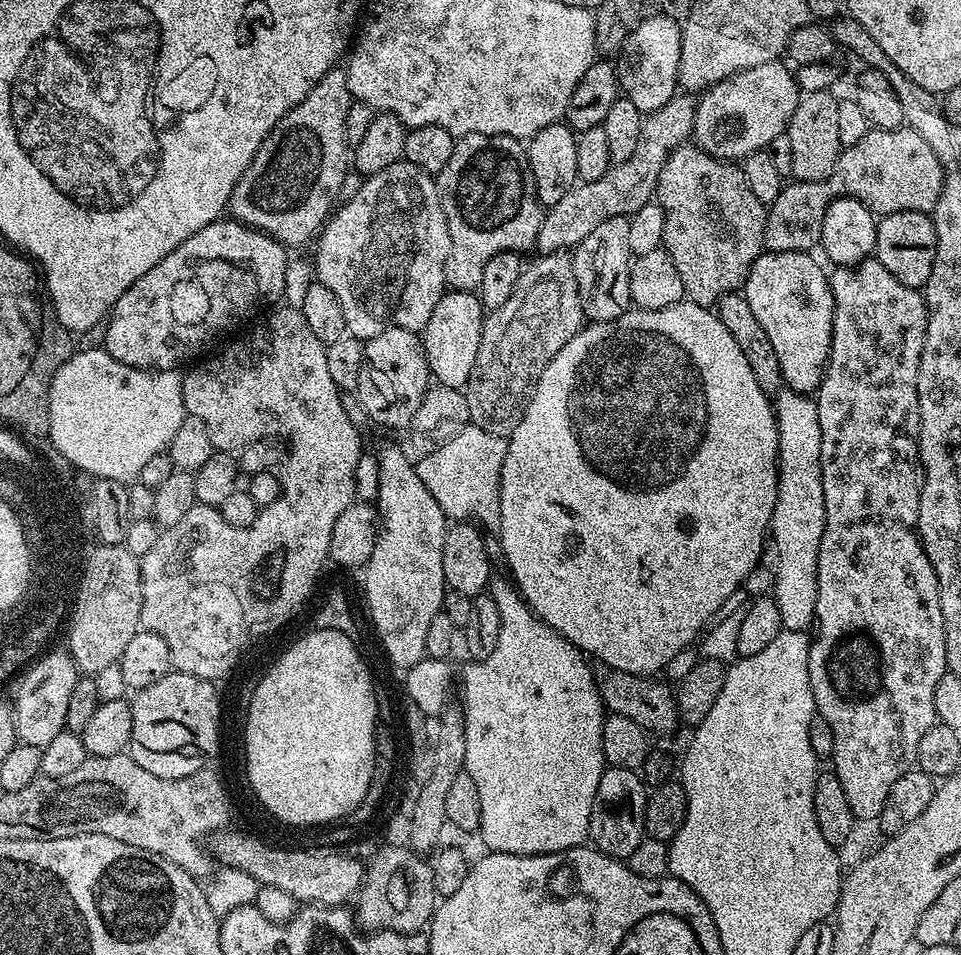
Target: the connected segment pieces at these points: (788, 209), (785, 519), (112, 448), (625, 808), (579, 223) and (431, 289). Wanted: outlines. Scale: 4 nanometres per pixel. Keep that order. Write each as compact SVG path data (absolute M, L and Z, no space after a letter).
M901 126L899 128L872 128L866 134L866 138L862 138L859 142L854 142L854 146L844 148L841 151L838 162L834 166L834 170L828 175L822 182L812 183L785 183L784 189L778 194L778 198L774 198L772 204L767 205L764 213L764 246L767 251L778 252L781 251L782 244L780 240L804 240L807 236L815 237L820 227L820 219L824 217L824 211L828 209L829 203L833 198L839 198L841 196L849 196L852 200L862 202L862 206L866 206L877 217L889 216L890 214L898 214L902 210L914 210L915 212L931 213L932 207L938 202L938 194L942 194L942 186L944 185L944 171L942 166L938 162L938 158L934 154L934 150L930 150L930 146L926 146L926 138L922 138L922 134L918 134L914 129L907 126Z
M784 386L776 392L774 396L774 411L776 413L776 429L778 430L778 475L780 481L776 487L776 501L774 502L774 514L770 525L771 543L776 543L776 592L774 591L774 599L778 606L778 612L782 614L782 622L785 629L790 632L808 632L813 627L816 618L816 575L818 574L818 546L822 542L822 534L824 533L824 523L826 522L826 506L824 505L824 495L822 494L822 466L820 459L822 458L822 426L818 426L818 410L816 409L816 401L811 395L803 392L796 392L793 388Z
M100 346L88 348L85 352L74 351L68 361L56 371L50 386L52 392L52 421L49 422L48 436L52 444L64 455L64 459L72 465L73 469L79 470L81 473L102 480L135 481L139 477L142 466L146 466L148 459L161 455L167 449L170 438L174 438L178 426L182 426L184 421L186 415L184 410L184 382L181 373L178 373L179 371L176 370L149 370L126 366L122 362L118 362L118 358L114 358Z
M605 767L598 782L598 790L594 794L594 806L588 827L588 835L594 841L595 847L606 855L617 858L627 858L634 854L634 850L638 850L640 843L646 839L644 811L647 801L648 792L639 771Z
M678 92L666 106L649 113L642 121L636 149L629 159L615 161L606 174L594 182L581 181L545 211L539 226L535 249L541 255L570 250L608 217L630 216L654 197L658 178L666 158L692 136L696 100L693 95Z
M402 159L394 166L386 166L386 170L367 177L363 183L345 204L343 201L333 211L320 229L315 241L315 279L338 298L342 318L346 318L347 335L366 342L387 328L423 333L426 322L430 322L430 314L434 314L434 306L438 306L446 291L444 271L450 254L450 230L442 214L435 179Z

